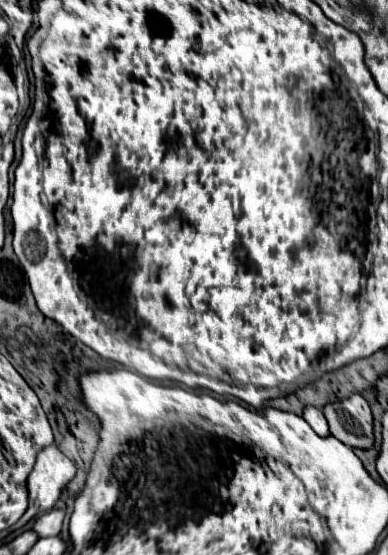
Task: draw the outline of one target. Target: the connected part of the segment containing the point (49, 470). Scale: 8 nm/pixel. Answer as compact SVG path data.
M49 445L41 449L37 455L35 469L29 475L29 509L17 521L17 529L21 529L27 521L53 509L55 501L61 495L61 489L75 477L75 465L69 457L65 457L57 445Z

